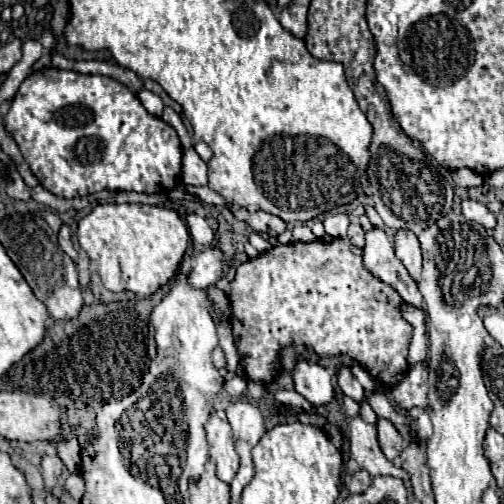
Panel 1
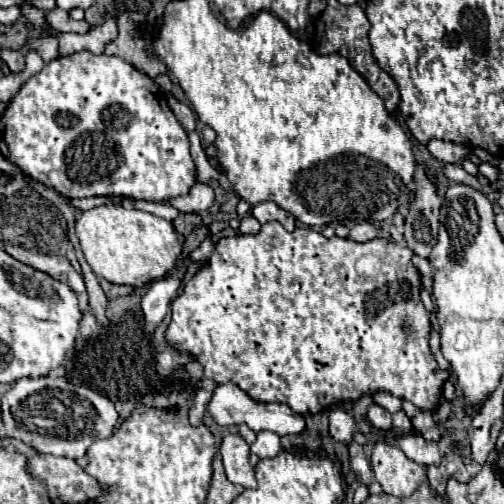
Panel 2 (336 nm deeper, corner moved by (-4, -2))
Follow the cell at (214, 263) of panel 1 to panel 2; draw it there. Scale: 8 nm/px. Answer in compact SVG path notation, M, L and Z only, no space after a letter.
M166 276L162 280L154 280L146 296L142 298L142 312L146 322L160 324L170 310L170 302L176 298L182 280L176 276Z

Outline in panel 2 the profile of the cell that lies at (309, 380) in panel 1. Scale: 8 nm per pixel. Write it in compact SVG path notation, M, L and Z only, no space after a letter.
M332 410L330 412L330 434L334 440L348 444L352 440L352 434L354 434L352 414L348 414L344 410Z

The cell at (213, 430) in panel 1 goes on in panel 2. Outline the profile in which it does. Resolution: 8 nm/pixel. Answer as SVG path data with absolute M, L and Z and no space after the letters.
M228 434L222 440L220 454L226 468L226 476L232 484L244 486L244 488L256 488L254 468L248 462L248 444L238 434Z

